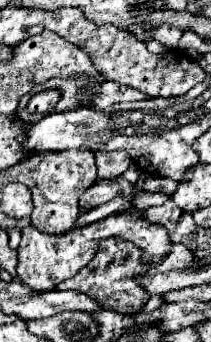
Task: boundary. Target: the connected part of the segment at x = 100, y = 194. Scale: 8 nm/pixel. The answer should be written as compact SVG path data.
M95 183L85 191L85 195L81 195L79 203L85 203L85 207L93 209L97 205L111 201L115 195L117 195L117 187L113 187L113 183Z

